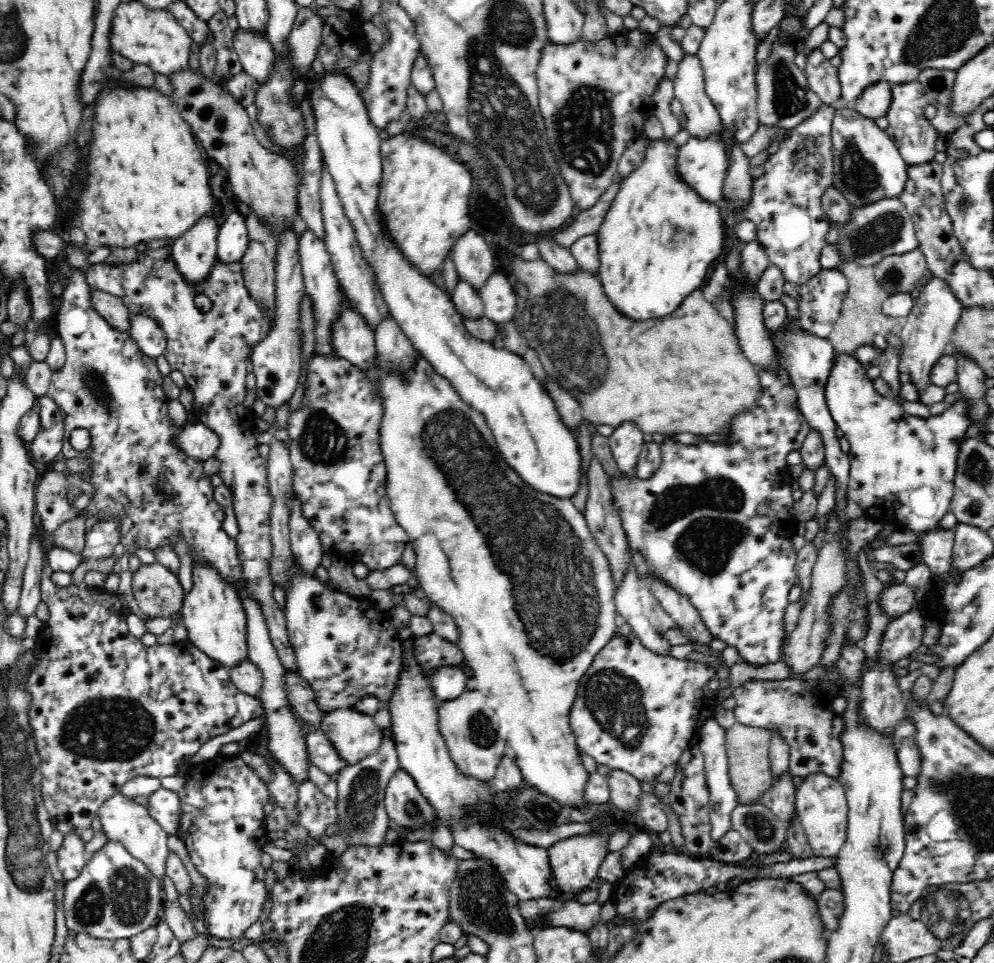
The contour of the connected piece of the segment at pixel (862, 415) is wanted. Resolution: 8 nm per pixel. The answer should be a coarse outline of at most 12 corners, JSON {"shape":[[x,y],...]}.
{"shape":[[836,351],[825,402],[850,446],[849,500],[916,532],[951,505],[973,424],[929,419]]}

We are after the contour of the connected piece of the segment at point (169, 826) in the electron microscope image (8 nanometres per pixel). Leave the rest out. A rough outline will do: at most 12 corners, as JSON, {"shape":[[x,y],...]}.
{"shape":[[160,788],[148,796],[148,811],[166,835],[177,835],[180,803]]}

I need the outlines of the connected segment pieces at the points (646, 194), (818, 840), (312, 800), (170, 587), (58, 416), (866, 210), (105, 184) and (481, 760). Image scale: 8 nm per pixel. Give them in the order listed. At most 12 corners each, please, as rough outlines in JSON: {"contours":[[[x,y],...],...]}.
{"contours":[[[654,142],[597,233],[630,318],[672,314],[724,251],[724,220]],[[836,777],[797,780],[795,812],[814,856],[836,856],[848,805]],[[311,780],[297,788],[299,823],[320,843],[337,822],[335,800]],[[156,562],[132,573],[140,612],[170,617],[182,608],[178,577]],[[36,397],[40,426],[27,446],[34,465],[54,463],[63,447],[64,414]],[[901,199],[837,224],[845,262],[876,266],[920,248]],[[104,90],[74,224],[111,249],[216,214],[170,97]],[[478,691],[440,703],[457,770],[492,782],[505,739]]]}

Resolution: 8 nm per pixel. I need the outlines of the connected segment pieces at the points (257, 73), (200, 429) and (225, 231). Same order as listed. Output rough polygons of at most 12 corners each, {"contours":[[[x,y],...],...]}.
{"contours":[[[239,28],[234,46],[243,71],[266,83],[274,49],[265,34]],[[186,423],[176,443],[194,459],[216,454],[221,440],[214,430]],[[245,213],[219,225],[217,259],[240,261],[249,248]]]}

